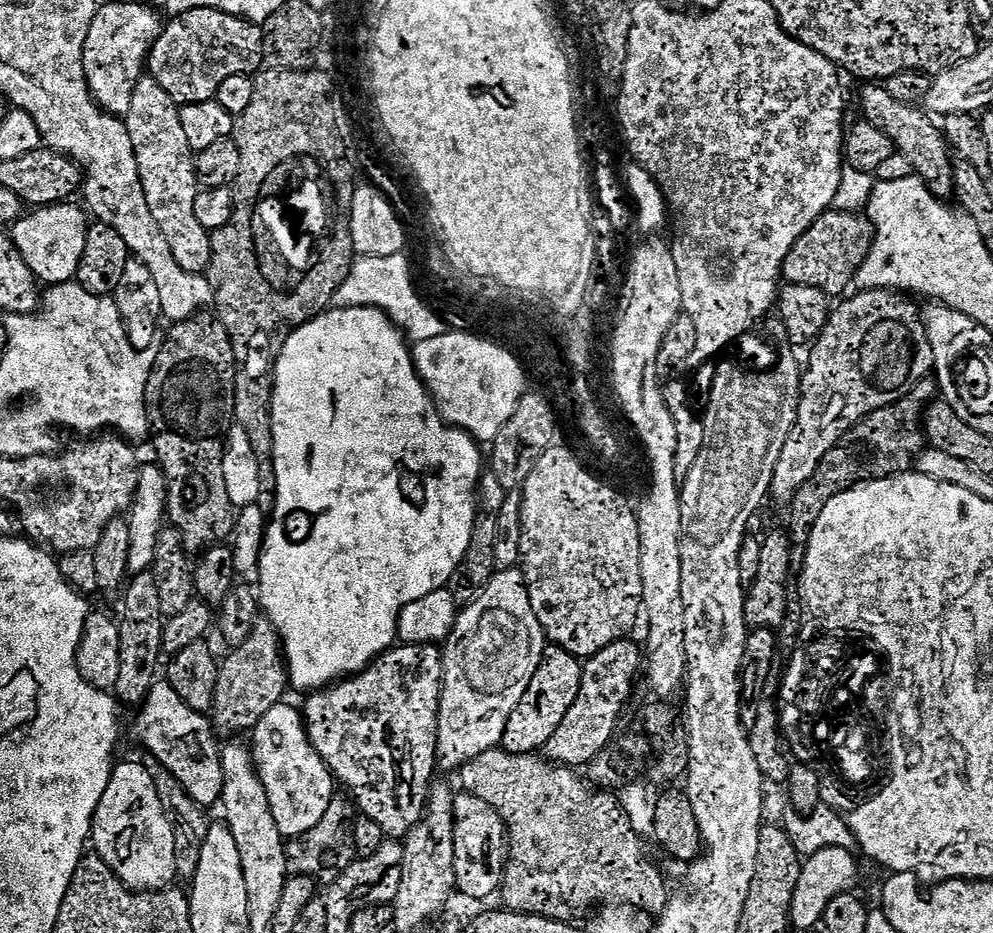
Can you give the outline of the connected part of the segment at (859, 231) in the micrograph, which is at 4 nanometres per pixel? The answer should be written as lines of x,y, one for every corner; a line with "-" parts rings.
826,211
806,230
806,234
802,234
802,238
798,238
798,242
794,242
790,254
786,254
783,279
790,284
814,286
829,294
840,292
853,283
856,271
872,249
873,235
872,222
867,215

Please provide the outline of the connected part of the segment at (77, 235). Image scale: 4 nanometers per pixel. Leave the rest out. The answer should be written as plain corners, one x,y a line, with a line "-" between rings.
76,202
49,204
47,208
29,211
29,216
28,213
21,215
10,228
13,245
20,252
26,266
37,281
44,283
45,280
48,286
75,281
76,271
82,262
90,220
79,203
72,203

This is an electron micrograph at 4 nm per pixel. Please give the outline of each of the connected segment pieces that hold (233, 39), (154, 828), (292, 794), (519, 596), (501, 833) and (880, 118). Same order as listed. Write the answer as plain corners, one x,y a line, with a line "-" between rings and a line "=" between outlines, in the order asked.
195,8
171,17
163,25
160,37
148,53
146,68
172,101
183,106
215,100
216,91
226,78
255,73
265,56
261,25
217,8
=
117,763
113,767
106,790
92,819
90,844
91,847
92,844
96,847
93,848
95,855
104,860
106,866
129,890
135,890
137,893
158,892
160,889
167,889
173,883
172,879
177,879
178,865
172,823
168,821
168,815
165,814
162,802
158,798
158,790
154,790
154,778
143,763
=
288,702
270,706
267,714
256,716
250,729
252,744
250,751
256,764
256,772
260,776
262,786
266,790
266,798
270,798
270,810
274,814
274,822
278,822
278,830
285,838
301,836
306,830
314,830
318,822
322,822
322,814
330,806
332,797
337,795
338,785
332,779
332,771
322,762
320,755
313,750
302,723
302,712
299,707
291,708
=
519,567
493,571
488,585
465,608
442,648
444,686
436,731
436,759
441,769
459,770
478,755
501,747
507,719
546,647
544,627
530,606
528,584
=
465,792
454,797
454,872
457,893
467,901
484,900
503,885
507,864
507,828
500,814
481,798
=
868,82
861,88
864,89
860,92
859,115
867,120
870,126
878,126
878,130
882,130
882,134
886,134
886,138
892,140
892,147
895,151
906,154
906,158
910,158
913,173
927,182
929,190
936,197
948,198
948,195
951,197
954,192
952,187
954,160
950,155
941,125
931,115
921,111
919,107
898,102
898,98
890,94
887,86

